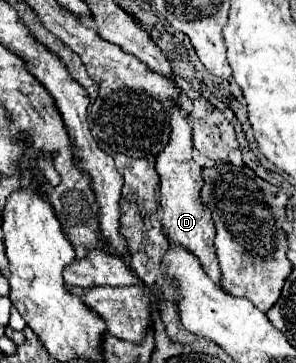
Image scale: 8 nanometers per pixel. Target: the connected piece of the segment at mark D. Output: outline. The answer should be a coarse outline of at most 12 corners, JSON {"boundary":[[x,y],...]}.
{"boundary":[[193,135],[157,155],[167,239],[219,283],[213,221],[201,205]]}

